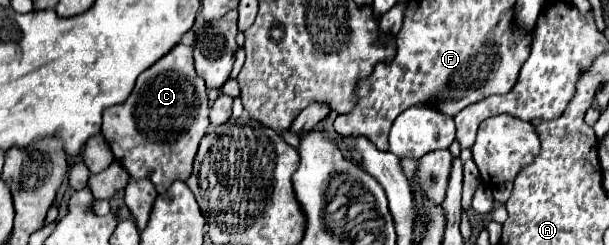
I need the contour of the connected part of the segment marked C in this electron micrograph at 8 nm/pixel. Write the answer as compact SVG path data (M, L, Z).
M178 43L168 55L146 69L134 91L124 103L104 111L102 135L106 137L114 159L134 179L150 179L158 193L164 193L174 181L186 181L198 143L208 131L208 95L204 79L194 71L192 47Z

